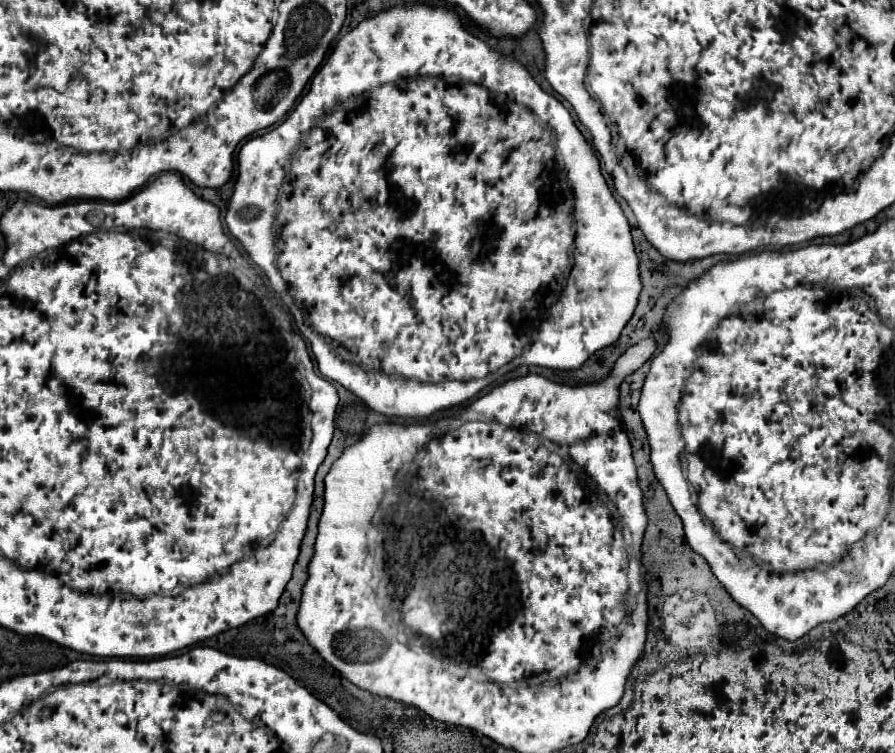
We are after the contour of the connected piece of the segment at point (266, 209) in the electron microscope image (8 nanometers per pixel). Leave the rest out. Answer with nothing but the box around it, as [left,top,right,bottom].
[225,4,641,418]

